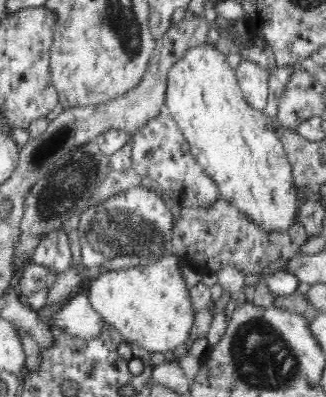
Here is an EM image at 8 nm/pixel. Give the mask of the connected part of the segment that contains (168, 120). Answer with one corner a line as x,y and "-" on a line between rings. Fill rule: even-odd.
161,112
129,135
133,140
131,167
140,176
156,180
160,188
166,190
181,206
208,207
220,198
216,183
198,164
191,153
188,141
170,114

